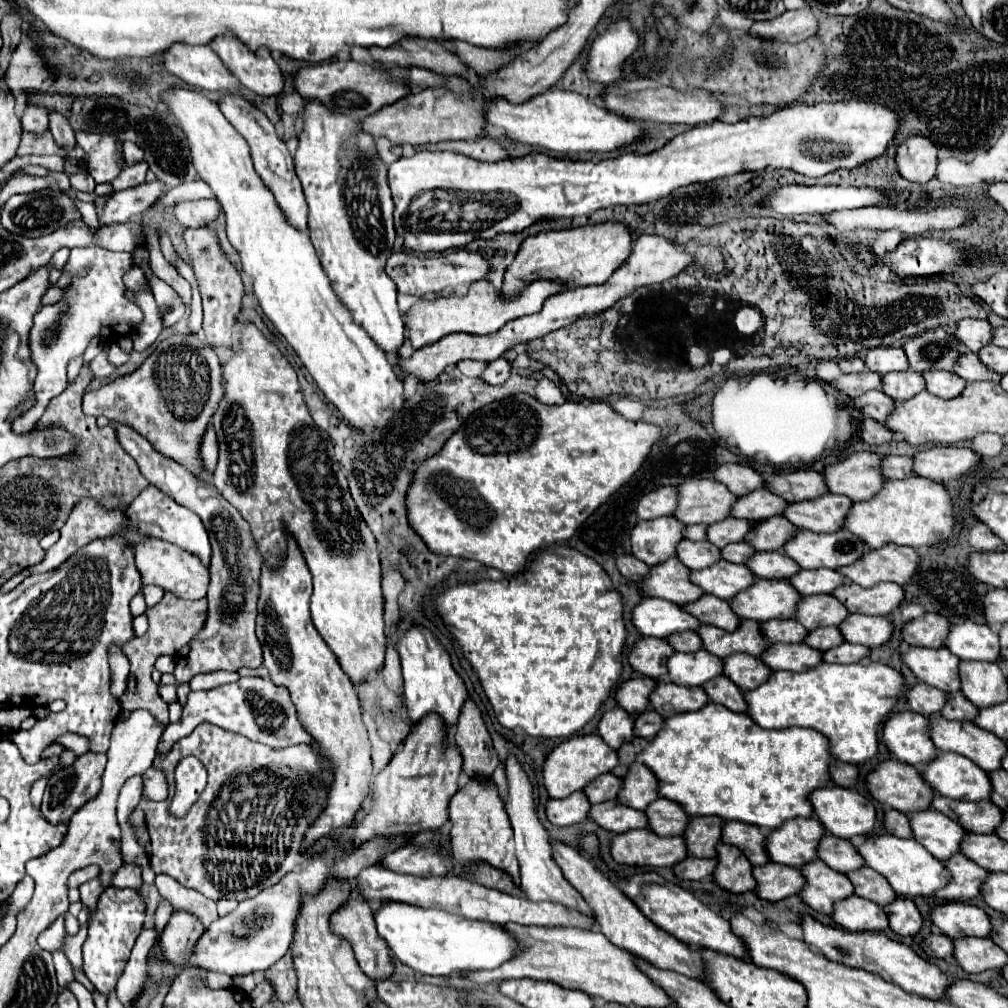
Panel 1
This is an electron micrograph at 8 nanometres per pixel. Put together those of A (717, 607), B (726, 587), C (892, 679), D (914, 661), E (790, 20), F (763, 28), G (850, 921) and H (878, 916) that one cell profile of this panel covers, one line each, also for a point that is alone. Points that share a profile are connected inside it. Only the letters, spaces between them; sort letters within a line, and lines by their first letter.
A
B
C
D
E F
G H

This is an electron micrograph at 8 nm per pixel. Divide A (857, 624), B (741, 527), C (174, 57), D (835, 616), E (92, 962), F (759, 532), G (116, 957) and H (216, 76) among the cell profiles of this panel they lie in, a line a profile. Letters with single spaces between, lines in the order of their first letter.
A
B
C H
D
E G
F

